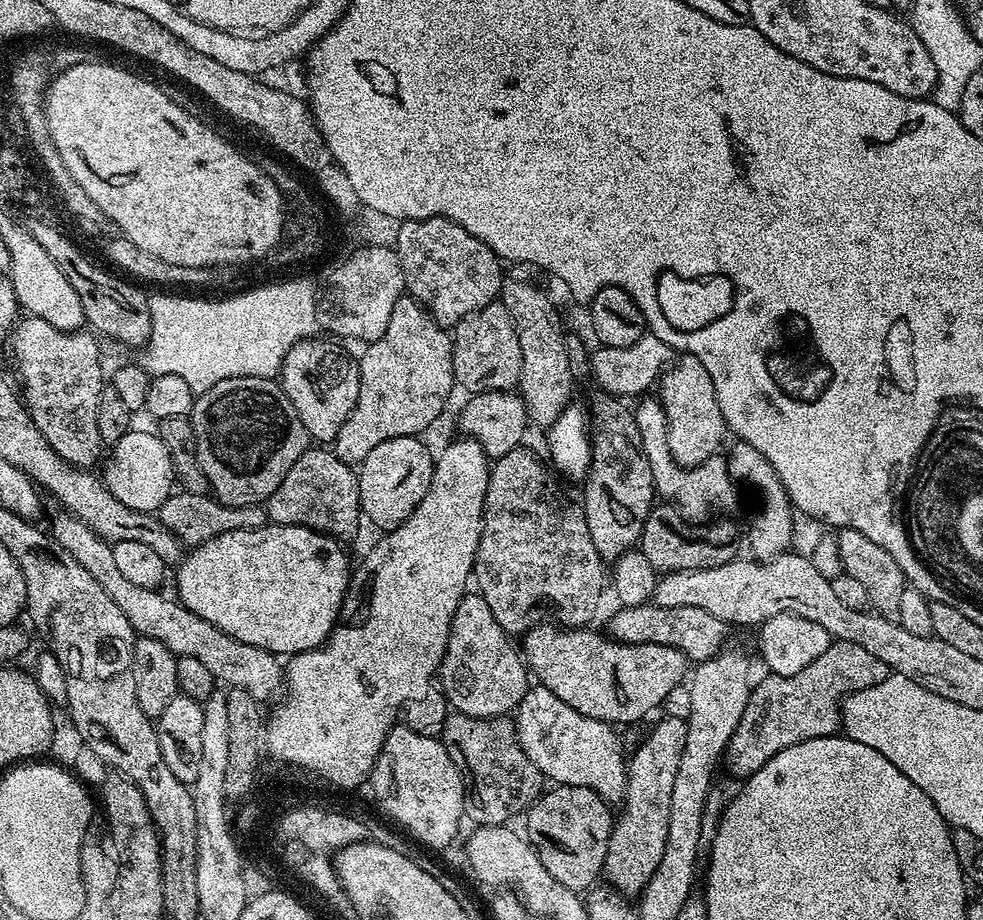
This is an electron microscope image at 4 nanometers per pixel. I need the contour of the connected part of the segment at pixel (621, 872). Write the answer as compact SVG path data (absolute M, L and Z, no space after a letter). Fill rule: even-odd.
M668 716L660 720L648 732L648 737L641 742L636 753L631 753L628 760L628 791L624 795L623 805L627 807L624 814L615 821L612 837L608 843L608 857L604 860L603 875L608 876L607 883L620 894L640 894L650 882L662 862L668 838L670 822L670 794L674 791L674 777L678 774L678 762L682 762L682 754L686 746L687 723L676 716Z

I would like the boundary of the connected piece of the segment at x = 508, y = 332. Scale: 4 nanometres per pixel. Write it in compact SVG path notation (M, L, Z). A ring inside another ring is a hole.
M493 302L482 306L482 310L472 312L456 323L452 337L452 374L457 385L465 388L465 393L477 392L511 392L520 383L522 374L522 346L518 342L518 334L514 330L514 322L506 310L506 306Z

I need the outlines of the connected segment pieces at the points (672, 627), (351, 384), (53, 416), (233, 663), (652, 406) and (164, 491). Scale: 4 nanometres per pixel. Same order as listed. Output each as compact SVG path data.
M654 602L647 604L630 604L617 607L609 622L607 631L612 639L622 644L657 644L674 646L682 650L689 661L709 660L719 654L725 647L724 631L726 625L722 618L714 618L707 610L698 610L698 606L658 606Z
M320 339L300 340L289 350L280 363L278 383L286 398L290 398L290 406L298 410L298 418L302 418L302 426L306 426L309 437L316 442L332 442L358 402L360 366L338 345Z
M30 315L17 319L10 333L24 407L49 446L65 462L81 470L93 467L102 447L96 419L98 398L106 386L106 372L100 369L99 342L91 331L63 332L50 326L50 322Z
M61 506L54 508L50 535L94 577L98 586L102 586L102 590L110 594L110 598L114 598L114 606L118 606L118 610L126 614L130 626L137 634L146 638L158 638L158 642L162 642L162 646L169 648L176 657L198 658L198 662L202 662L221 685L226 684L229 689L244 688L247 694L259 702L266 702L276 691L281 691L286 672L273 653L246 642L238 642L238 638L230 638L230 634L222 634L218 626L210 626L206 618L198 618L198 614L186 610L179 599L171 595L163 596L163 591L134 586L134 582L129 582L118 571L112 545L107 540L90 530L90 526L86 526L86 522L79 520L73 512Z
M644 398L634 408L638 432L641 435L641 449L646 461L650 464L650 472L655 484L655 495L661 501L674 504L686 518L704 516L707 512L728 514L736 504L737 481L729 475L728 462L723 455L717 454L712 459L700 464L697 468L683 468L670 454L668 445L668 419L659 399Z
M129 430L111 445L112 453L108 456L108 465L105 466L104 472L102 471L102 479L110 494L114 494L114 498L118 498L122 506L156 514L174 491L170 450L166 450L162 438L155 431L136 431Z

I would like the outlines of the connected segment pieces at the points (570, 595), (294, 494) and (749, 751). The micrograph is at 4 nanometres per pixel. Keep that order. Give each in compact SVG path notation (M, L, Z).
M521 446L510 450L510 454L502 454L488 474L484 529L478 542L474 584L480 596L486 598L486 606L490 606L494 618L498 618L498 626L509 634L523 634L545 622L555 622L566 628L591 625L592 615L600 608L604 584L606 588L606 561L594 548L584 509L556 485L555 478L548 473L549 465L545 464L528 446Z
M309 446L290 466L282 486L266 502L269 521L274 524L297 524L337 538L345 538L362 524L360 477L353 465L342 462L335 451L324 446Z
M833 640L817 660L810 662L806 670L789 676L764 677L755 681L742 722L728 743L726 764L739 778L753 776L774 754L786 750L786 746L798 746L798 742L810 742L810 738L834 736L841 731L840 710L845 696L851 696L858 690L878 686L890 674L886 662L874 658L865 648L854 642Z

